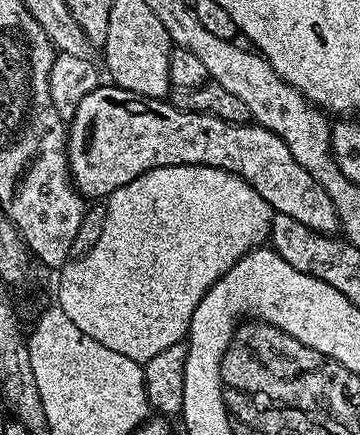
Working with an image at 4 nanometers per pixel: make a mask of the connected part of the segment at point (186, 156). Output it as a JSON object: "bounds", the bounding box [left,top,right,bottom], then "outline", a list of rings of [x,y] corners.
{"bounds":[67,86,340,234],"outline":[[[100,86],[94,88],[85,98],[81,98],[81,106],[72,114],[67,129],[67,167],[71,170],[71,180],[80,196],[84,198],[106,198],[121,186],[133,182],[133,178],[141,178],[149,170],[157,170],[165,166],[213,166],[234,176],[240,176],[265,202],[269,202],[272,213],[280,212],[288,218],[297,218],[304,229],[324,234],[335,234],[340,231],[337,218],[337,206],[333,206],[333,198],[325,194],[325,190],[293,158],[289,146],[277,138],[268,128],[248,122],[246,124],[231,124],[209,112],[186,112],[176,110],[166,99],[154,100],[138,96],[124,88]]]}

